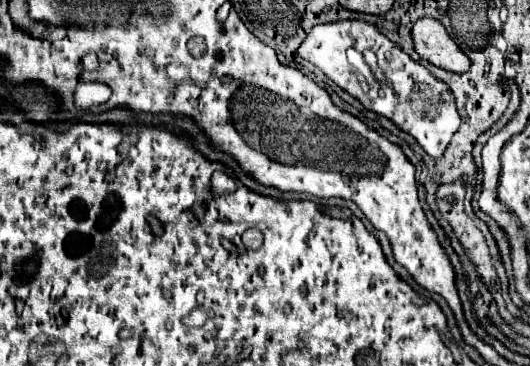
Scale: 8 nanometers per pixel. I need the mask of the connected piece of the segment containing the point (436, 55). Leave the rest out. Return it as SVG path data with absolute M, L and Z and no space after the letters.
M420 18L412 26L416 54L448 72L462 74L470 68L470 58L448 36L446 28L434 18Z

